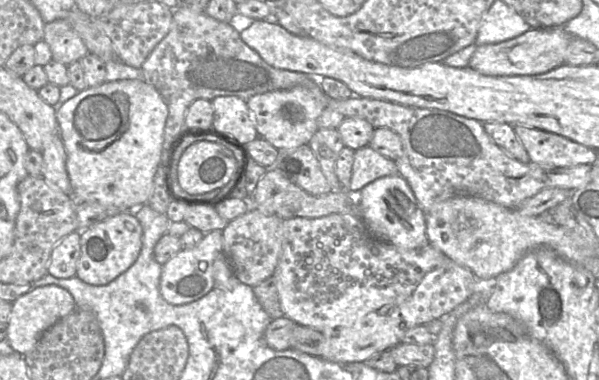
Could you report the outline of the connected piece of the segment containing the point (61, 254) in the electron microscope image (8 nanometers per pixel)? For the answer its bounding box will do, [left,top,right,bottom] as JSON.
[48,231,80,278]

